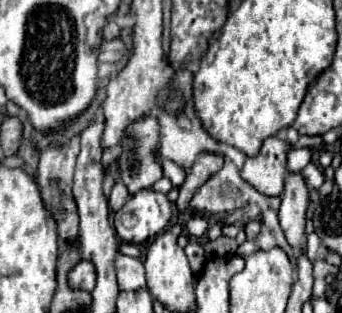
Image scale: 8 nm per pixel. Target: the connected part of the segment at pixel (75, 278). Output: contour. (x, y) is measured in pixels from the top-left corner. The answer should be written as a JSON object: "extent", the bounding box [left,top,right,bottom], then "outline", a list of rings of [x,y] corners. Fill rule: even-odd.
{"extent":[67,260,97,292],"outline":[[[81,260],[81,262],[77,262],[77,264],[69,270],[67,278],[69,278],[69,286],[71,286],[71,288],[75,288],[75,290],[79,288],[79,290],[91,292],[93,286],[95,286],[97,272],[93,270],[93,264],[91,264],[91,262]]]}

